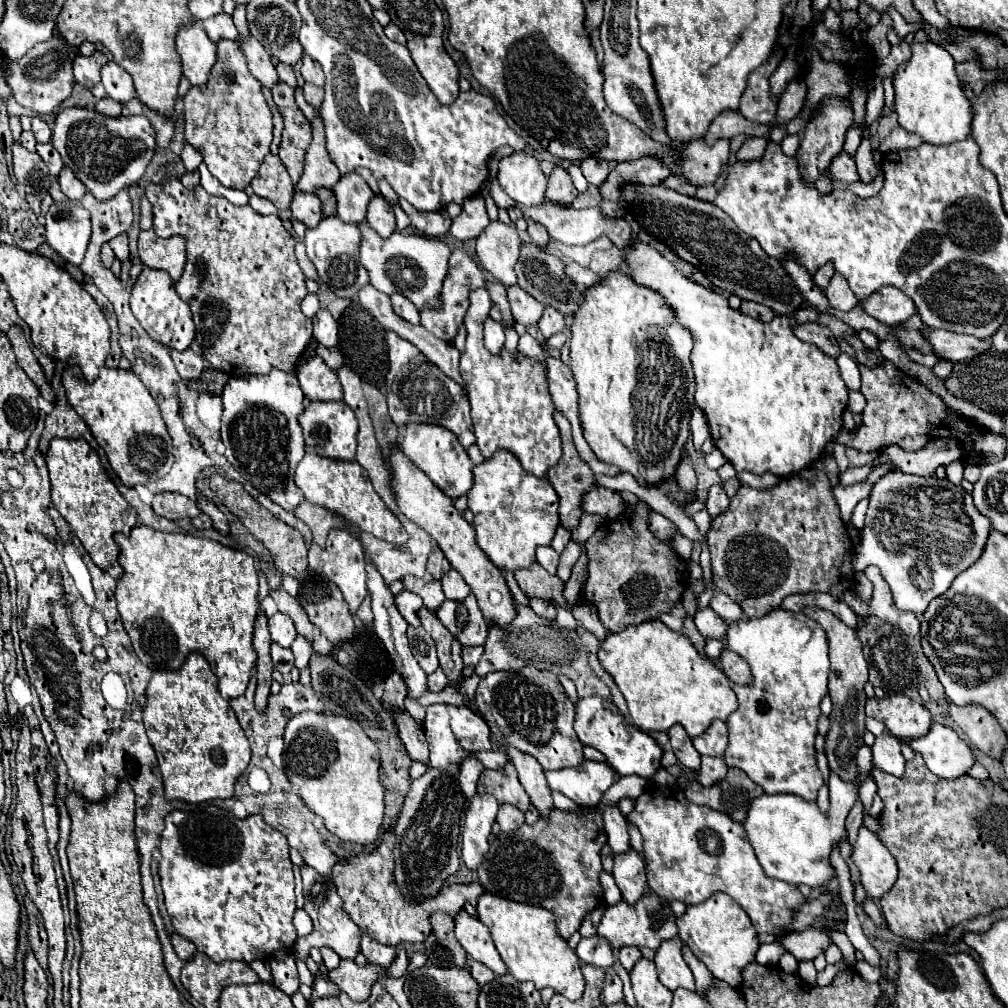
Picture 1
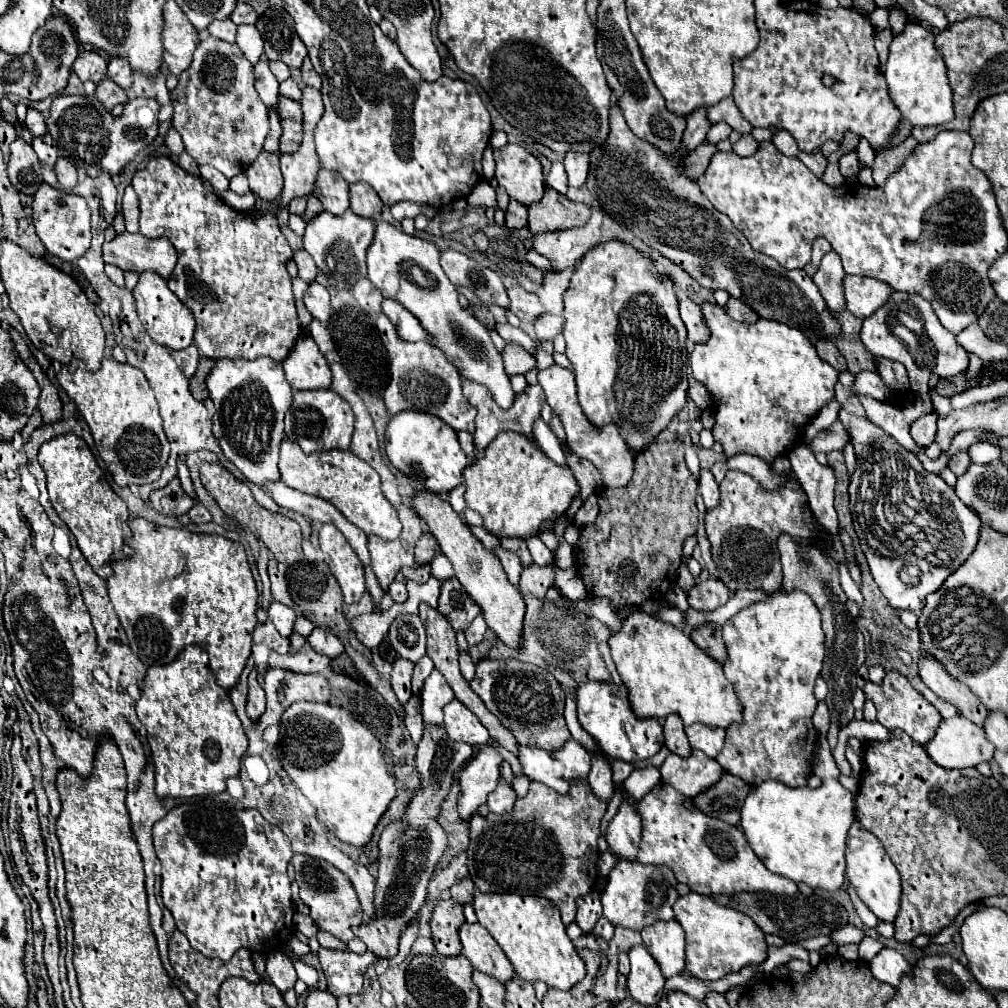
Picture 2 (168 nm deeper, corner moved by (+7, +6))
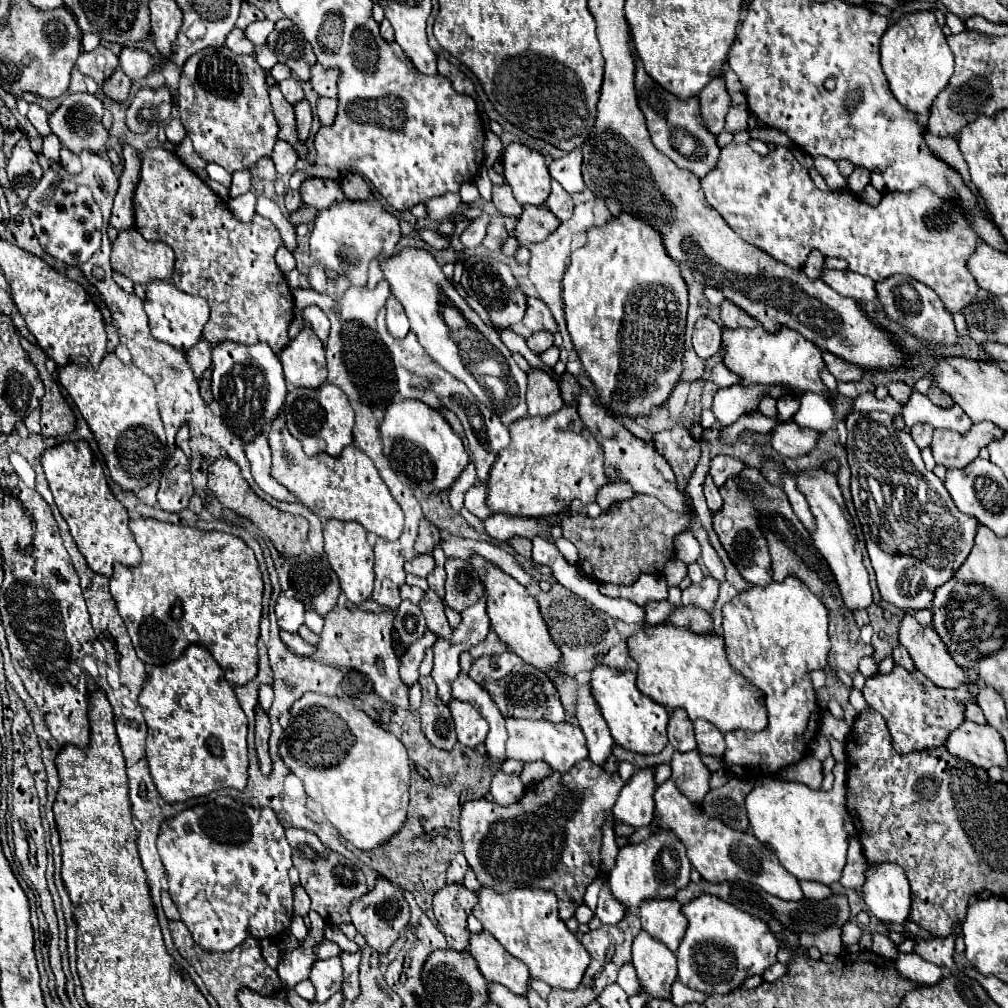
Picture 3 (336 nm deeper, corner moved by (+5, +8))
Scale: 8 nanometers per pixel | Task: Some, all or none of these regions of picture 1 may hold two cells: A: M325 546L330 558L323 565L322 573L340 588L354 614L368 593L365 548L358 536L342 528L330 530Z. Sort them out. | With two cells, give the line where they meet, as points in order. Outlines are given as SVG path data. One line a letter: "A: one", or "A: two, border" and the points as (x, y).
A: one

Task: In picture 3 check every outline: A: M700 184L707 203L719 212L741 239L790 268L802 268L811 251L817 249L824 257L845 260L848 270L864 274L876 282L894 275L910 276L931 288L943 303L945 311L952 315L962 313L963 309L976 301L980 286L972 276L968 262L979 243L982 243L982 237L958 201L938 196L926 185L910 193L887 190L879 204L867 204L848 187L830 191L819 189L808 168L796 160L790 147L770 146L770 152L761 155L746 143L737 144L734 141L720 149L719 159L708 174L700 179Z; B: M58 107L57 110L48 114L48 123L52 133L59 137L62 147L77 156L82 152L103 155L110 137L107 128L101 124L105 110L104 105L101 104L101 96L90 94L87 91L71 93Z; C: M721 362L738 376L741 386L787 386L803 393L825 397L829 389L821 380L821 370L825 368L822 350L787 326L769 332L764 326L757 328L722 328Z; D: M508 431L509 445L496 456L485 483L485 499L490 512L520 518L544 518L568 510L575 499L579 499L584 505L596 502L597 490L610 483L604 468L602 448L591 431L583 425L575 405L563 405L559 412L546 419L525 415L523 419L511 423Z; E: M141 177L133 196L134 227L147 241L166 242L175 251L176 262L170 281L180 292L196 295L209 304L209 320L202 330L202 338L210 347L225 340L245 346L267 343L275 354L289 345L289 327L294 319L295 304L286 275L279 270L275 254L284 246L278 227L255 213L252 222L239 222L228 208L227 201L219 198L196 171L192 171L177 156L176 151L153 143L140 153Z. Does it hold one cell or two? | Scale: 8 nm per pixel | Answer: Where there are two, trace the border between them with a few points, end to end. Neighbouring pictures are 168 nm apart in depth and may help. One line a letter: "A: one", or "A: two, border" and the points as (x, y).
A: one
B: one
C: one
D: one
E: one

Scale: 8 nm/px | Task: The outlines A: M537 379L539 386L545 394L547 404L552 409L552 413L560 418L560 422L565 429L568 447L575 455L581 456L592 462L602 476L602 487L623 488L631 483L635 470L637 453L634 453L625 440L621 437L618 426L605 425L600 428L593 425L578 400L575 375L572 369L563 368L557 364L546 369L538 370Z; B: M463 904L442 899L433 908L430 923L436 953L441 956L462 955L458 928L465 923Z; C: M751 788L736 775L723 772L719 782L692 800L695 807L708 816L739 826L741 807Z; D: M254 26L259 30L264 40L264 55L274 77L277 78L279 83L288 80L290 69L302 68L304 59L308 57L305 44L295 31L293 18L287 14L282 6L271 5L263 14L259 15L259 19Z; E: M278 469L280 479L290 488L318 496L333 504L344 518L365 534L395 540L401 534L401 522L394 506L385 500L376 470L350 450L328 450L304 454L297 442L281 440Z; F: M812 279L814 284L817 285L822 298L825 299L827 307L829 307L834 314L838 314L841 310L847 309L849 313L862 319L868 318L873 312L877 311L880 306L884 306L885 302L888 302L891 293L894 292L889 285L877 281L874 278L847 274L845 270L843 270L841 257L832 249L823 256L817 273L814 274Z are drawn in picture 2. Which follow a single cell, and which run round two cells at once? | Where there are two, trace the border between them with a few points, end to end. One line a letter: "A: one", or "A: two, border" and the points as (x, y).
A: one
B: one
C: one
D: two, border (267, 60), (279, 59), (290, 68)
E: one
F: two, border (845, 272), (841, 283), (841, 290), (846, 308)

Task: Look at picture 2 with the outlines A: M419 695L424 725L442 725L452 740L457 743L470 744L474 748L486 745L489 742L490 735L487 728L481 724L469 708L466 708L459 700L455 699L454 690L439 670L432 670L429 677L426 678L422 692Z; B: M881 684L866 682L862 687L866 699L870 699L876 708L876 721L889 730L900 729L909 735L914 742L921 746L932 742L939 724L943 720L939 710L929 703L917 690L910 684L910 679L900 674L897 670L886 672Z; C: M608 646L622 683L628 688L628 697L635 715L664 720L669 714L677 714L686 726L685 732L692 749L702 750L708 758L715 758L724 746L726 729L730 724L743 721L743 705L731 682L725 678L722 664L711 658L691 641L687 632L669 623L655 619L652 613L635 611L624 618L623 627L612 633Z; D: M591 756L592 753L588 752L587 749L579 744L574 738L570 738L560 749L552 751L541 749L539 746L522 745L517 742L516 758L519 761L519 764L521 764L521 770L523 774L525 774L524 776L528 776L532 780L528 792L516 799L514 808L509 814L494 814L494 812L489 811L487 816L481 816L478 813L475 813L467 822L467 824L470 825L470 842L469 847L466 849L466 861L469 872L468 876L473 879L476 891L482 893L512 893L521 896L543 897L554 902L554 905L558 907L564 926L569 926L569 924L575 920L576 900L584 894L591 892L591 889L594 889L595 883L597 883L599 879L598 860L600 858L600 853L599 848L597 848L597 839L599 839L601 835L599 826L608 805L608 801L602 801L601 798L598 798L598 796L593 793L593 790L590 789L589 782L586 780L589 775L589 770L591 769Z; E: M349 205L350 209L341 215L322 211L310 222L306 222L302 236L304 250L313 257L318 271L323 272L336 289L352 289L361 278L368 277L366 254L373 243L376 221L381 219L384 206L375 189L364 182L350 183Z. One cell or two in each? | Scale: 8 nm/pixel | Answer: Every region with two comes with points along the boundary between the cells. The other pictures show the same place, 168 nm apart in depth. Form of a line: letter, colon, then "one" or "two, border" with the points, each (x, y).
A: two, border (454, 699), (449, 701), (442, 709), (442, 724)
B: one
C: two, border (686, 727), (699, 722), (725, 729)
D: two, border (585, 779), (574, 780), (565, 793), (559, 793), (540, 781), (532, 781)
E: two, border (349, 209), (354, 213), (365, 217), (372, 217), (376, 220)

